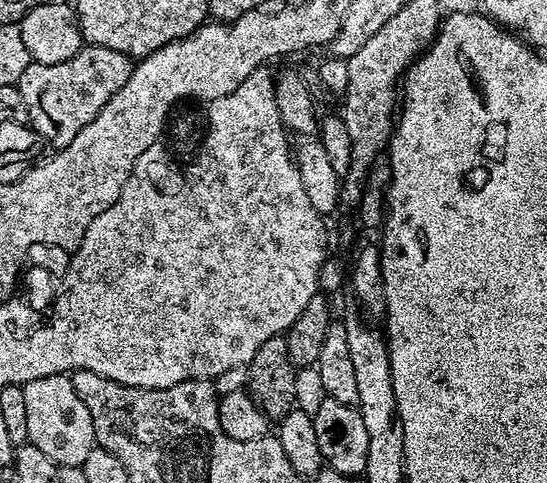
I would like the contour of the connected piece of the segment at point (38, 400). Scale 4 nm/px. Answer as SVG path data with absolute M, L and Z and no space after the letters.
M68 374L39 377L35 381L24 384L24 389L23 401L27 405L29 442L35 445L35 449L47 453L47 457L51 457L51 461L55 461L58 467L81 467L83 461L87 461L87 453L93 451L97 438L91 413L87 413L87 405L83 405L79 393L75 393L72 378Z

